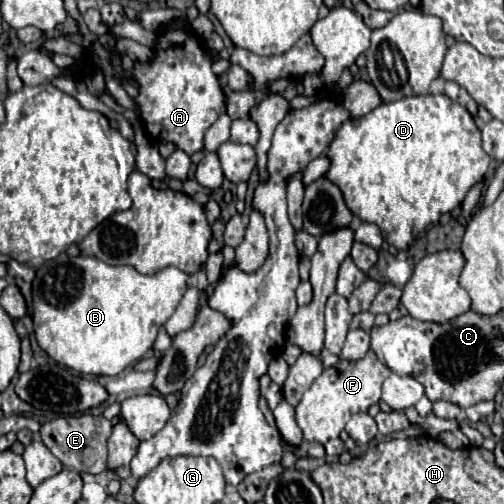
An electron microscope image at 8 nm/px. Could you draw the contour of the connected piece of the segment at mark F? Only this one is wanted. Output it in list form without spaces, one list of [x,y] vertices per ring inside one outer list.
[[[369,350],[357,362],[339,362],[337,366],[325,368],[323,374],[311,384],[297,404],[297,424],[303,430],[307,442],[325,444],[331,438],[339,438],[339,432],[345,428],[347,420],[355,412],[367,412],[369,406],[381,400],[381,384],[391,374],[391,370],[379,362],[379,358]]]

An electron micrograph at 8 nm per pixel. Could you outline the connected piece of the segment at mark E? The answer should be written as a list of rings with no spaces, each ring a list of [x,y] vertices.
[[[93,414],[63,416],[63,418],[45,422],[39,430],[39,436],[41,436],[41,442],[53,452],[55,458],[61,460],[63,466],[77,472],[99,474],[107,468],[107,440],[109,440],[111,428],[113,424],[103,416],[93,416]]]

